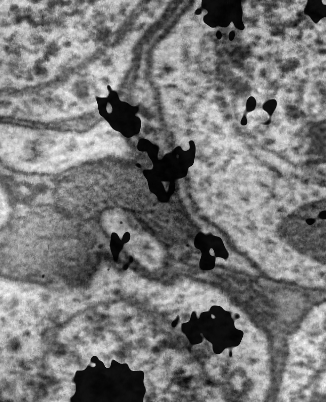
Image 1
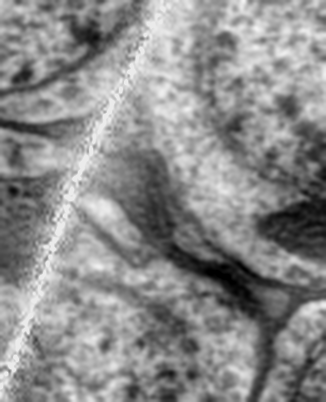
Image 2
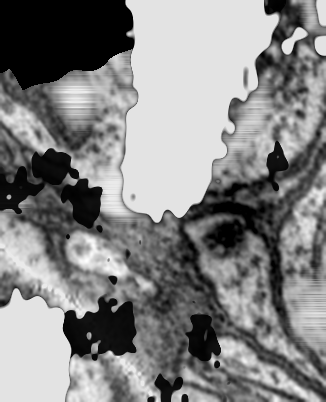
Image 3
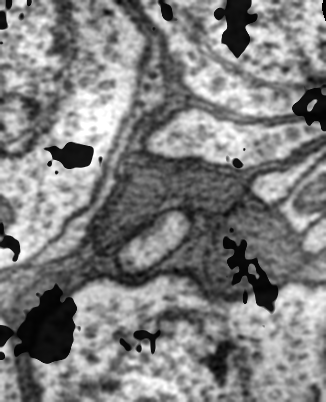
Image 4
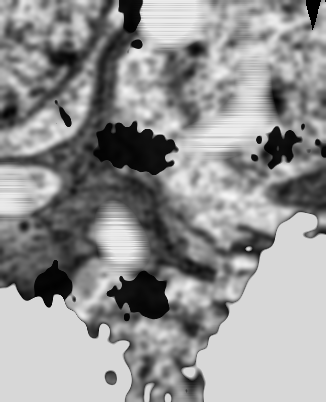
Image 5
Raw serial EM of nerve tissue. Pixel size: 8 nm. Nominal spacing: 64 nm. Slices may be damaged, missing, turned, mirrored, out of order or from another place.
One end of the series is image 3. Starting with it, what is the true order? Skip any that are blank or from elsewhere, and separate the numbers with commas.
3, 4, 1, 2, 5

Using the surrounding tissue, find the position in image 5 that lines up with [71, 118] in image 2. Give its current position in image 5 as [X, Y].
[64, 142]

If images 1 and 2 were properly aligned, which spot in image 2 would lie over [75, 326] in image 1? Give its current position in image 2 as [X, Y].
[57, 315]

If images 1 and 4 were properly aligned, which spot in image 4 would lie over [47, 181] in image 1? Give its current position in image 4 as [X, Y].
[253, 175]

